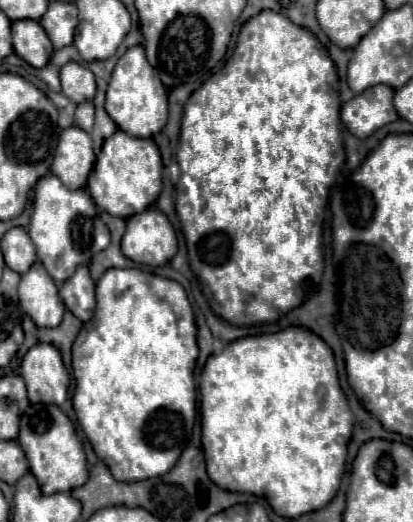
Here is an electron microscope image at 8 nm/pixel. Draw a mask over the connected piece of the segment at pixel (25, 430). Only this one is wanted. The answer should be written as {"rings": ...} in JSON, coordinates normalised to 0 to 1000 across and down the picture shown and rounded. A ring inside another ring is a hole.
{"rings":[[[73,776],[48,807],[44,849],[68,875],[73,906],[92,918],[102,944],[174,941],[208,925],[213,895],[199,849],[169,803],[136,776]]]}

